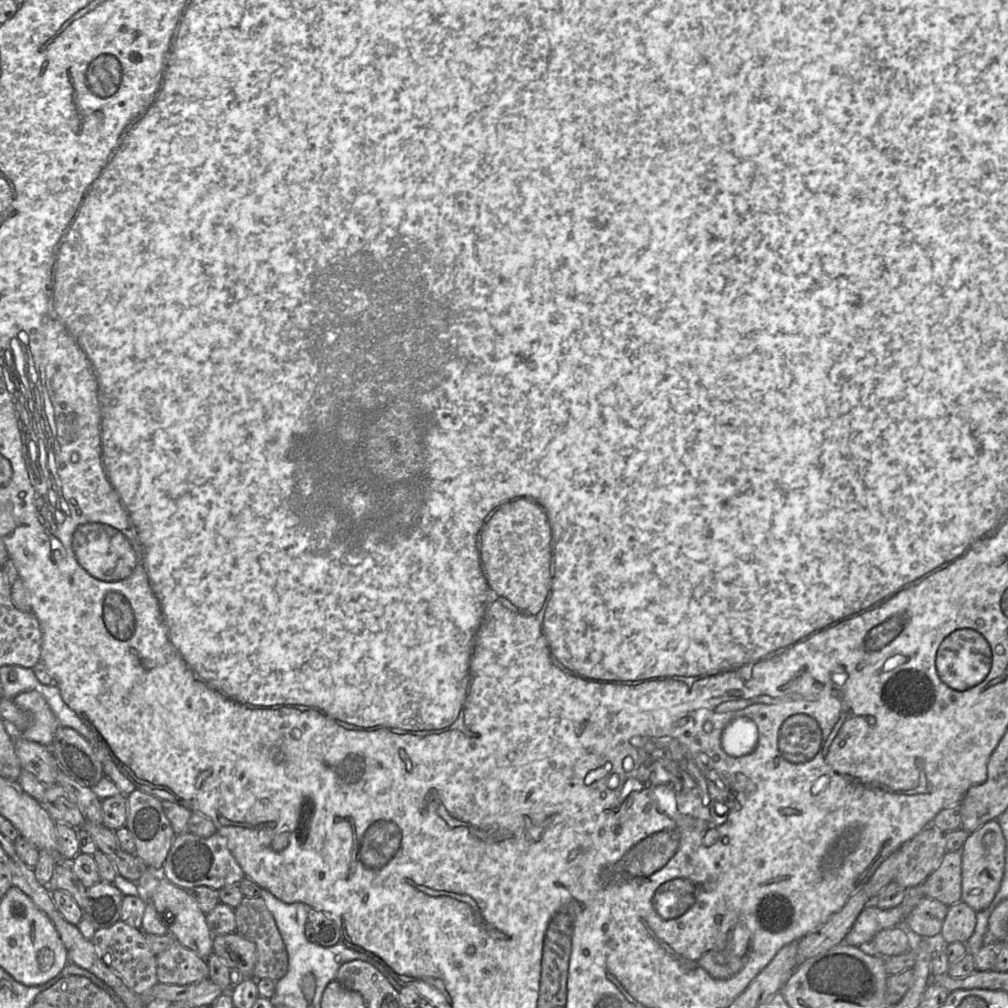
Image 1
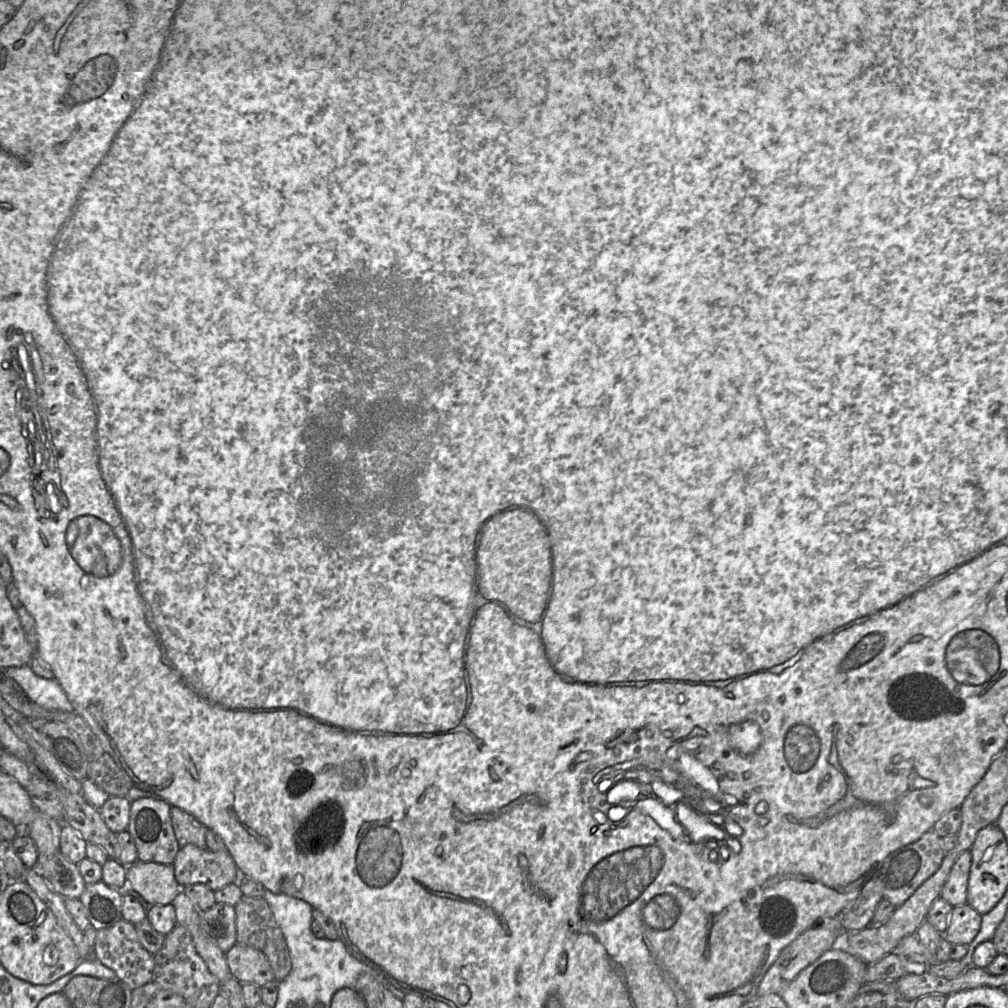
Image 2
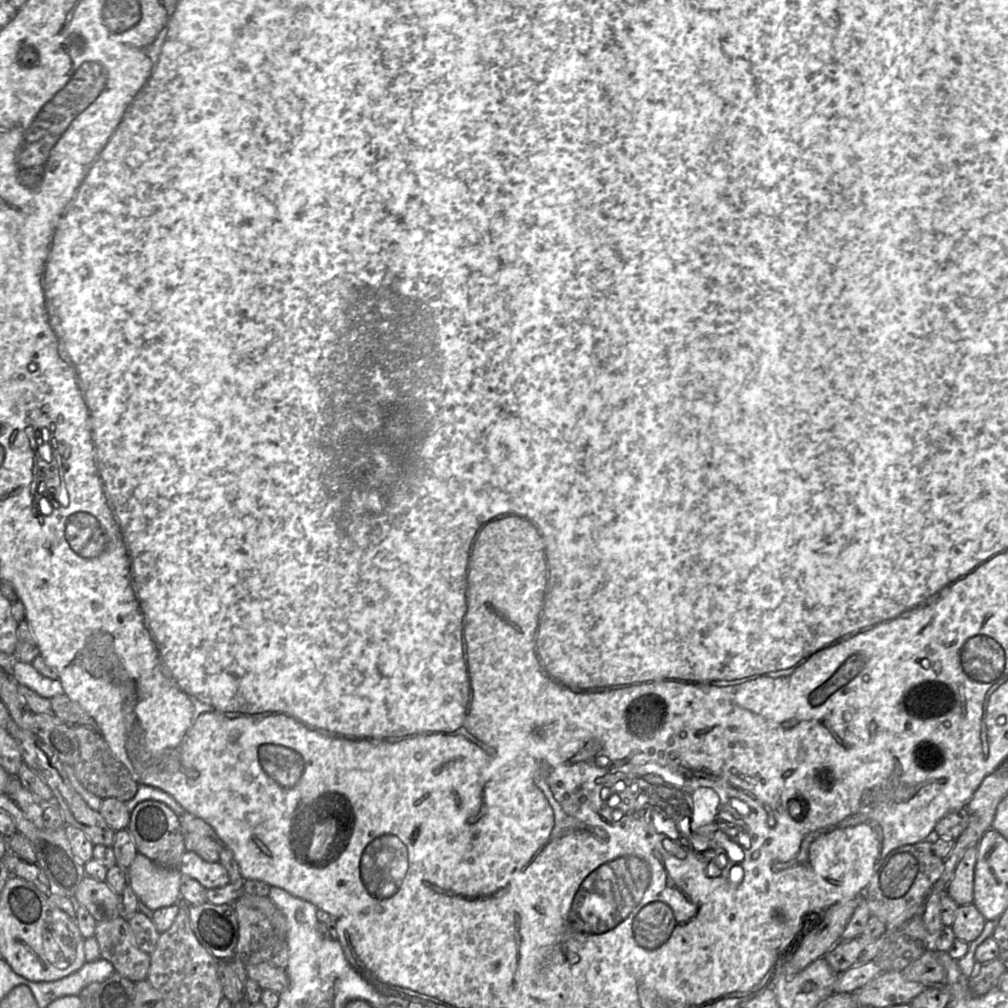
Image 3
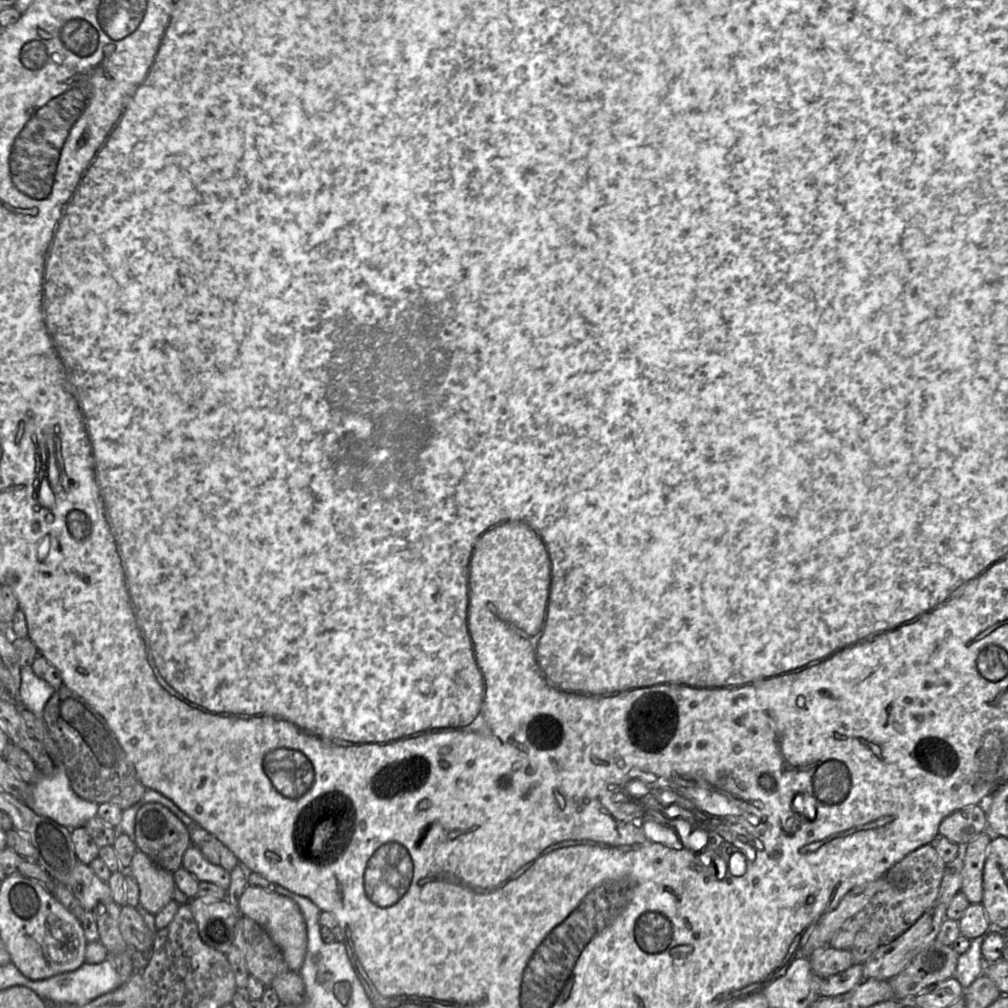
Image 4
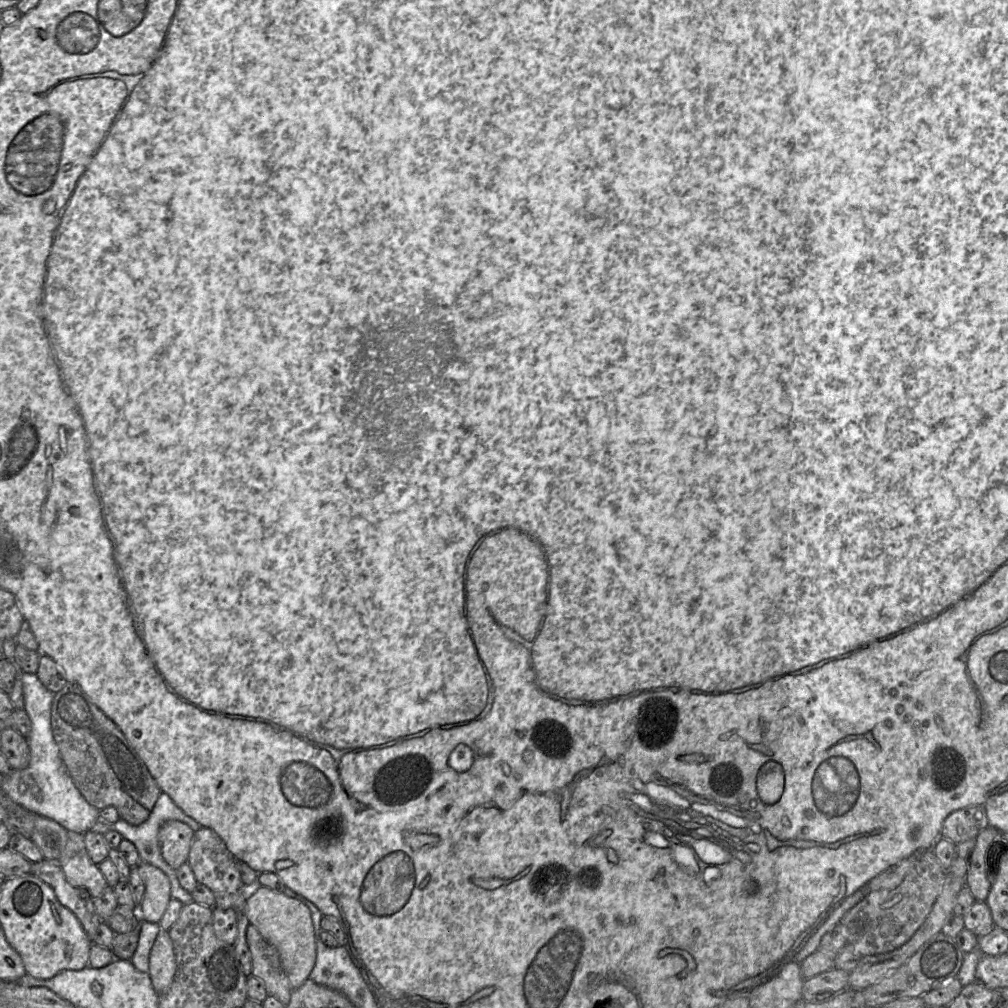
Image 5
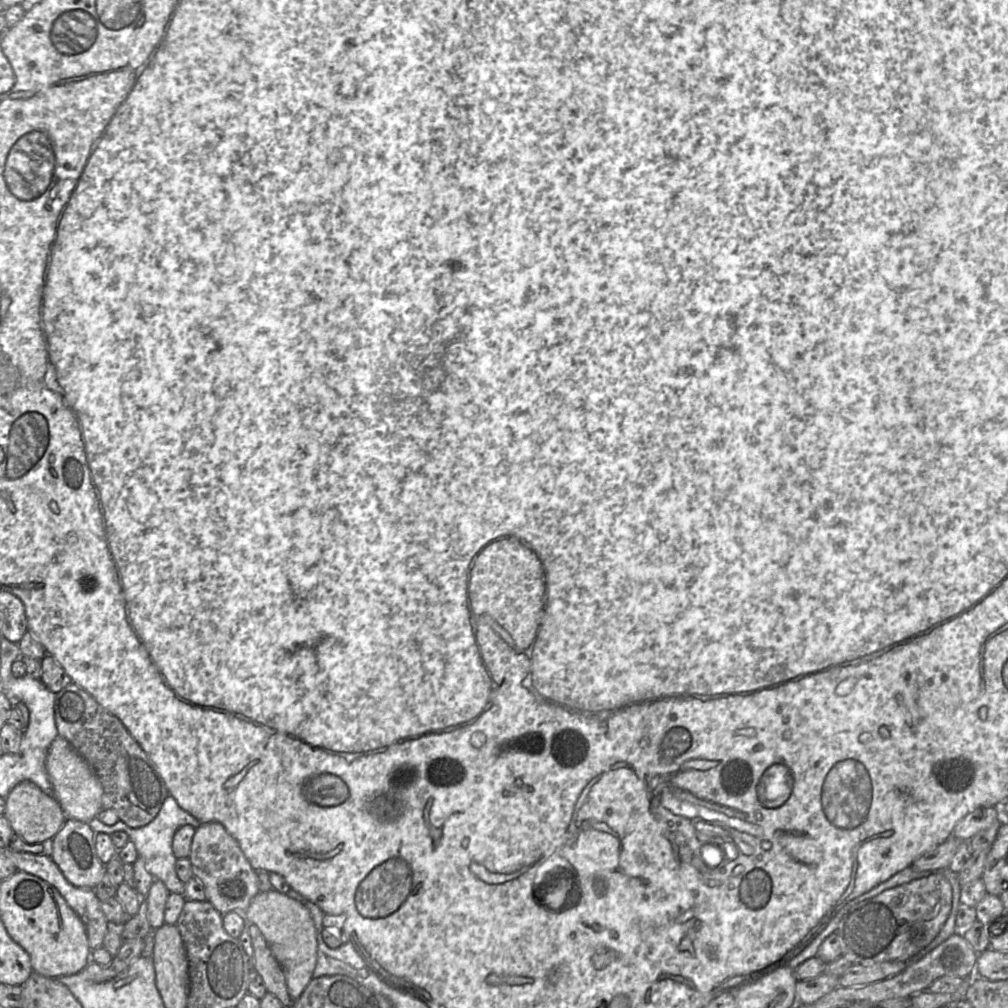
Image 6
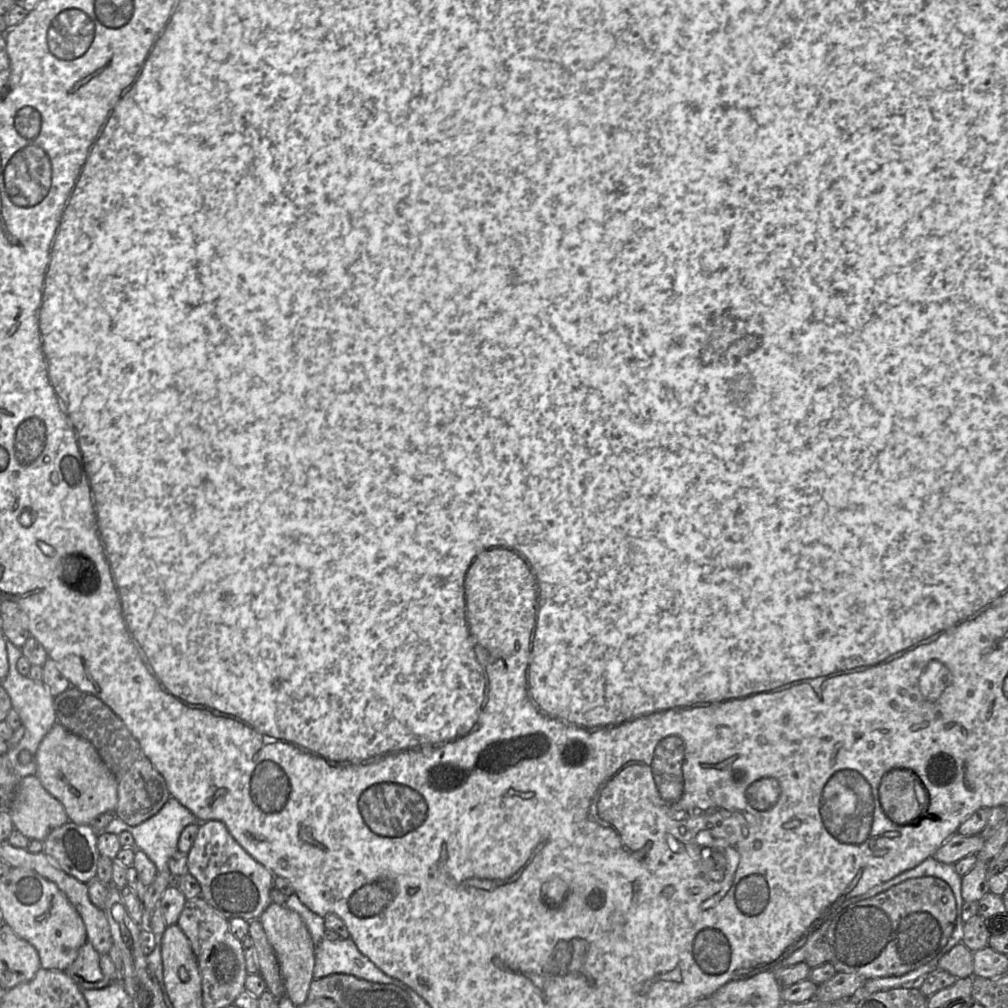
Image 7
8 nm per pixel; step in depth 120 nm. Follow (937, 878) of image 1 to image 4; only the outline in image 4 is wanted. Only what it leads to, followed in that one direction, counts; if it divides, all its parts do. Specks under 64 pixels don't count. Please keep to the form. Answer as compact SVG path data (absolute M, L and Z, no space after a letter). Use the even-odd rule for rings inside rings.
M985 831L962 848L961 855L964 865L960 891L965 894L967 900L972 904L982 902L983 869L992 836L1000 835L992 835Z

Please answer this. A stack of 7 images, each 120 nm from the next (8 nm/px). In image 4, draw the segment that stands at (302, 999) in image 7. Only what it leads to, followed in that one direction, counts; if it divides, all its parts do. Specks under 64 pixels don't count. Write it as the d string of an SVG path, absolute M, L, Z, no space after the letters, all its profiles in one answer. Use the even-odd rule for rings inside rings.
M247 885L239 902L240 913L259 924L280 948L291 971L301 970L307 951L307 926L299 906L290 898Z

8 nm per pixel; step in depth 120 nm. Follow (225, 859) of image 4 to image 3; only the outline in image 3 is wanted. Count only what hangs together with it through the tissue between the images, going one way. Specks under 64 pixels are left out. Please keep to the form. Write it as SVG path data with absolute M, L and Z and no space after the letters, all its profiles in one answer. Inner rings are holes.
M188 812L179 816L179 822L186 851L198 854L206 862L219 862L224 845L214 829Z

